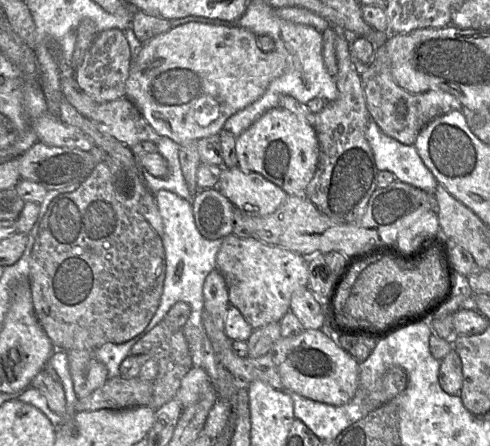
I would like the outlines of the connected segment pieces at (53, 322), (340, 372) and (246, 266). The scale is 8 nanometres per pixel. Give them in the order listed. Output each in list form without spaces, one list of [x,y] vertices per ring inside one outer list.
[[[105,161],[98,162],[91,174],[76,190],[60,194],[50,202],[41,220],[30,256],[29,281],[35,314],[54,348],[65,351],[74,349],[97,350],[106,343],[125,343],[141,333],[150,323],[159,307],[165,275],[166,258],[161,237],[140,213],[126,208],[116,199],[111,171]]]
[[[321,329],[304,330],[297,336],[281,337],[269,353],[273,354],[275,358],[278,373],[286,391],[293,391],[318,402],[339,406],[351,401],[358,390],[360,362],[343,350],[336,339],[333,339]]]
[[[234,234],[222,238],[216,256],[216,269],[226,281],[230,305],[239,309],[253,329],[280,322],[290,311],[293,292],[307,287],[308,265],[304,257],[296,252]]]

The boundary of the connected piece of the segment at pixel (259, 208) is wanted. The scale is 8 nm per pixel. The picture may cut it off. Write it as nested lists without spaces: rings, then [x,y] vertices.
[[[222,166],[217,189],[235,207],[259,216],[275,212],[288,196],[282,188],[261,174],[244,172],[239,166]]]

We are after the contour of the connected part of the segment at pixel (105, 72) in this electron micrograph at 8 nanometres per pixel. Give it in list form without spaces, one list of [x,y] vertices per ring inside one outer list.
[[[117,28],[103,30],[98,33],[82,62],[75,67],[76,82],[98,104],[126,97],[125,85],[131,60],[131,50],[124,31]]]

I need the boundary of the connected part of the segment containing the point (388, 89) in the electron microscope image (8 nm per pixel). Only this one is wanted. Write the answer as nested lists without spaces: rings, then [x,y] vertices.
[[[384,45],[376,48],[374,57],[360,75],[371,119],[384,134],[402,144],[414,145],[420,131],[433,119],[454,110],[464,110],[459,100],[448,92],[429,90],[413,94],[400,87],[393,78],[391,61]]]

